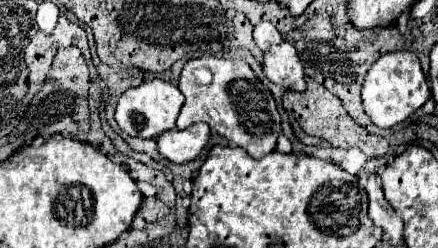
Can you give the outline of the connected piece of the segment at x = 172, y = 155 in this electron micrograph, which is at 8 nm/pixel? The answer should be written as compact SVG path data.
M194 124L186 130L168 130L158 138L158 150L174 164L186 164L198 158L202 148L210 140L210 128L206 124Z

